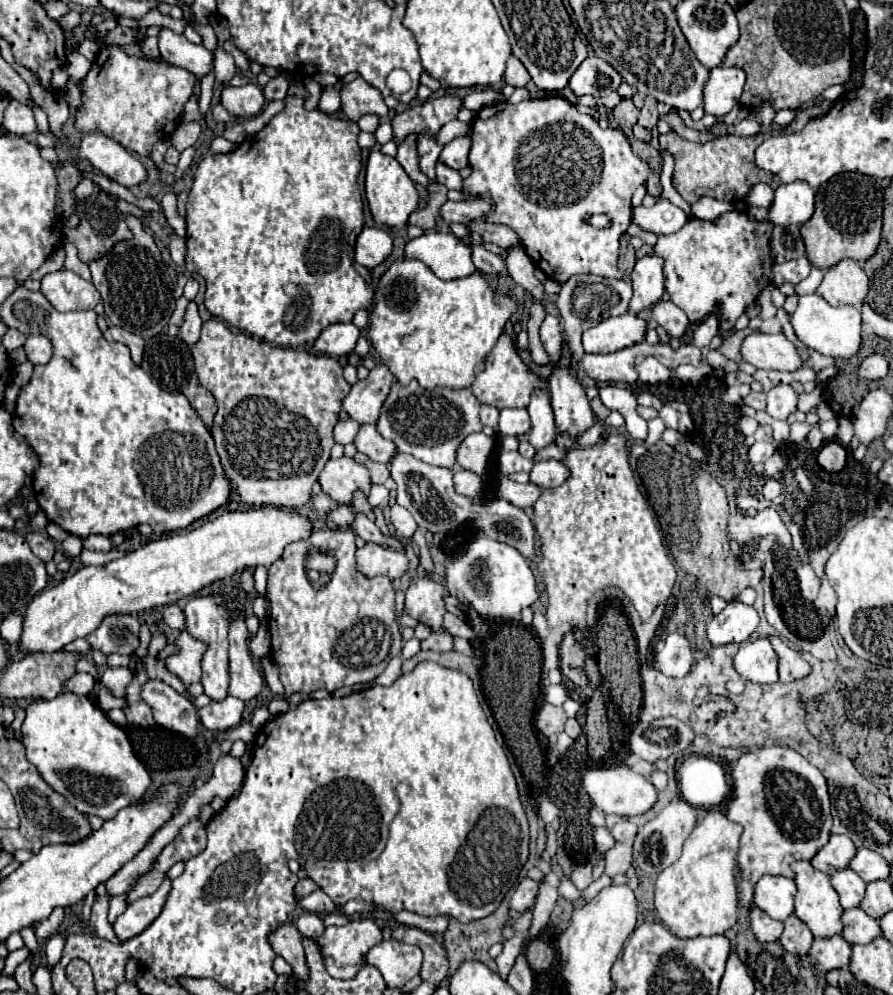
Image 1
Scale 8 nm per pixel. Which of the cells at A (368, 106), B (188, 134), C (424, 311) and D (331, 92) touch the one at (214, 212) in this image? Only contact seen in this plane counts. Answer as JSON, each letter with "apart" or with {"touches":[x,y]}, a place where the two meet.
{"A":{"touches":[348,118]},"B":"apart","C":{"touches":[372,299]},"D":{"touches":[328,113]}}

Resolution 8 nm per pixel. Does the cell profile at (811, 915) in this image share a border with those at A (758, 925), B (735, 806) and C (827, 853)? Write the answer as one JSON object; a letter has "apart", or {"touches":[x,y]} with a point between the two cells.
{"A":"apart","B":{"touches":[792,862]},"C":{"touches":[817,869]}}

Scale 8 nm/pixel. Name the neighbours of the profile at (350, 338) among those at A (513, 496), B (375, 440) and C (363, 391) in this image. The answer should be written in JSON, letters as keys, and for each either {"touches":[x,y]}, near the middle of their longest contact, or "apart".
{"A":"apart","B":"apart","C":"apart"}

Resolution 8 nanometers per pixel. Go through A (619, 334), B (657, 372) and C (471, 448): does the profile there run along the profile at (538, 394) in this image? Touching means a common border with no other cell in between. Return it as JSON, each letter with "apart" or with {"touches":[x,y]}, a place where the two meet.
{"A":"apart","B":"apart","C":"apart"}

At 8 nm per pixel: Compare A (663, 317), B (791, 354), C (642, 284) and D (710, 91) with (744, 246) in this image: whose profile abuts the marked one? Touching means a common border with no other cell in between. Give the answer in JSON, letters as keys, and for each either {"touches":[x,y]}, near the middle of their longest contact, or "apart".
{"A":{"touches":[681,309]},"B":"apart","C":{"touches":[662,269]},"D":"apart"}

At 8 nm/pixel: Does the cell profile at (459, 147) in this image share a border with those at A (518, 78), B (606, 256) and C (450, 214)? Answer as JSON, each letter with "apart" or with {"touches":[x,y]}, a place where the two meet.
{"A":"apart","B":{"touches":[470,145]},"C":"apart"}

